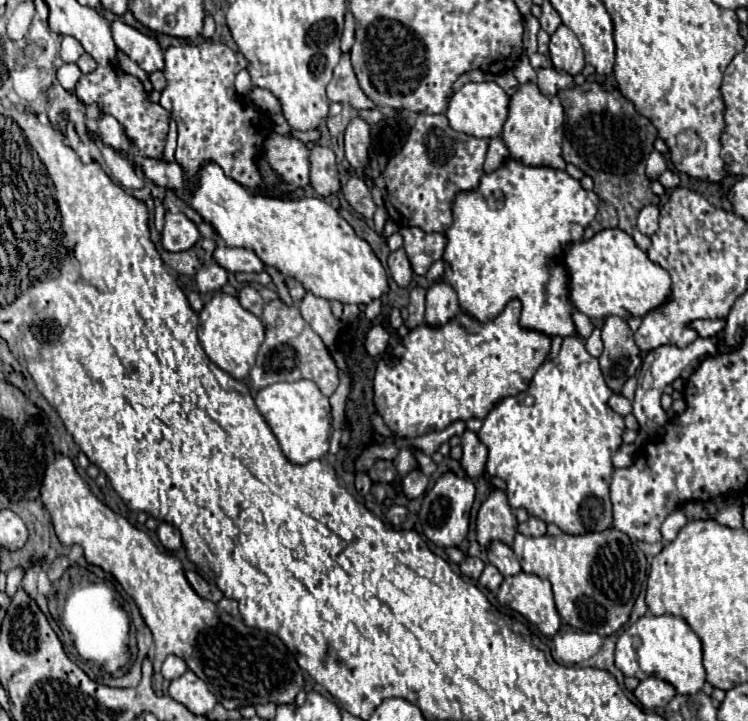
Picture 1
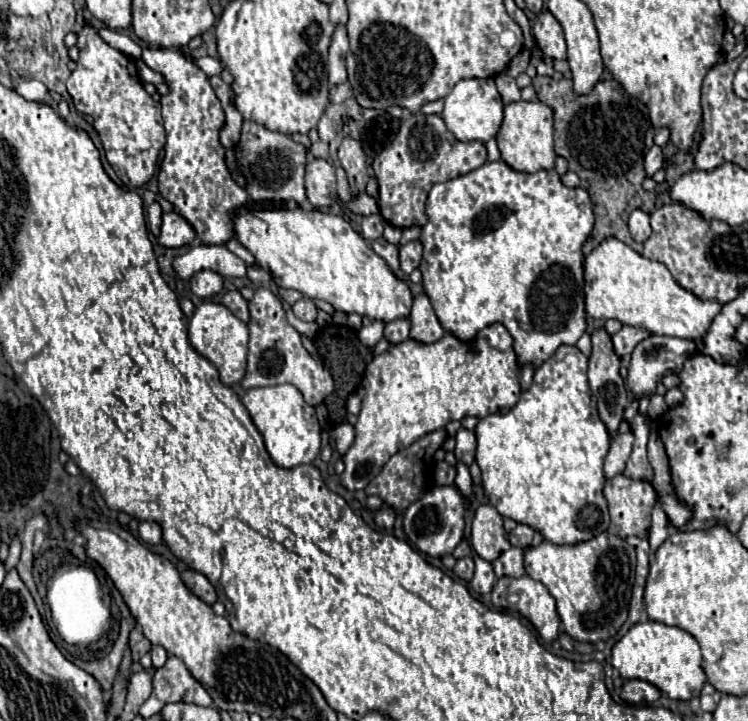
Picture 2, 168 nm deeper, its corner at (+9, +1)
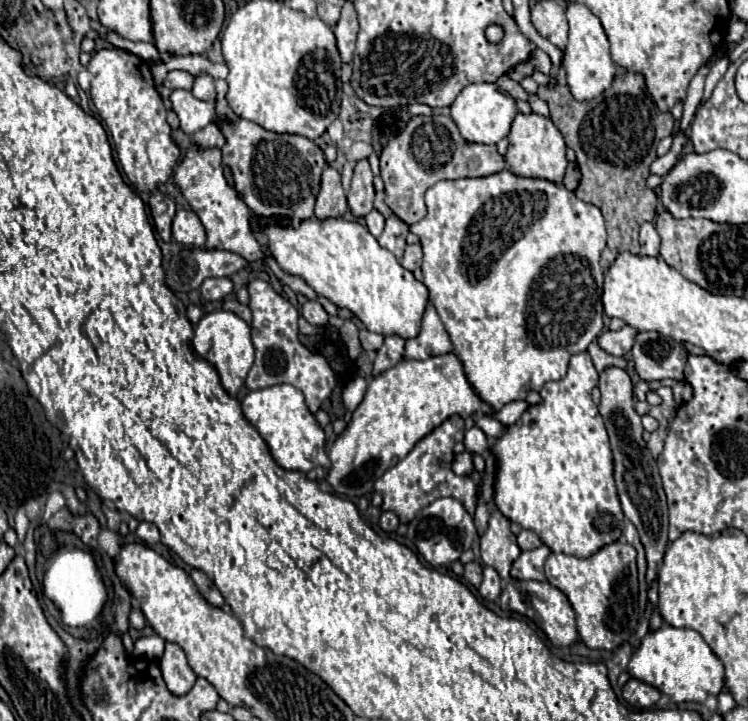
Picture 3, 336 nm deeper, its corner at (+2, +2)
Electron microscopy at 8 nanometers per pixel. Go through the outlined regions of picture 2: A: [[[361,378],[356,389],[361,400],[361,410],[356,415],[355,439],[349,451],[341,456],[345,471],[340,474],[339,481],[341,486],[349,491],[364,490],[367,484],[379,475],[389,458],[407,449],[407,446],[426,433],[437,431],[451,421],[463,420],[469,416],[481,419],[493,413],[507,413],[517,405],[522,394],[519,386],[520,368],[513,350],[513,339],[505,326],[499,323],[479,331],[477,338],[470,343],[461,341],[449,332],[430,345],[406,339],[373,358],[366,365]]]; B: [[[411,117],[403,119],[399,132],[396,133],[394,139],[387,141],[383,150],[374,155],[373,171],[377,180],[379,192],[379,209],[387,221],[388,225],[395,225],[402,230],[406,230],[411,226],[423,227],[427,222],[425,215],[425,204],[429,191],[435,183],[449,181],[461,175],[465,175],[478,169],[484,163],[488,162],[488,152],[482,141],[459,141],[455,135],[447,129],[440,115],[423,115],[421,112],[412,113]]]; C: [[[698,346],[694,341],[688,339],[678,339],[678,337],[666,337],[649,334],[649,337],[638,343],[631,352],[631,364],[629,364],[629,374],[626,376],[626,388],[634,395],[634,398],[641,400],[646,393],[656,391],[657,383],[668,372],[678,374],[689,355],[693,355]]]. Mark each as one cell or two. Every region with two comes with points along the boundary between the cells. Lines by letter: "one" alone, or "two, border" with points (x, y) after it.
A: one
B: one
C: one

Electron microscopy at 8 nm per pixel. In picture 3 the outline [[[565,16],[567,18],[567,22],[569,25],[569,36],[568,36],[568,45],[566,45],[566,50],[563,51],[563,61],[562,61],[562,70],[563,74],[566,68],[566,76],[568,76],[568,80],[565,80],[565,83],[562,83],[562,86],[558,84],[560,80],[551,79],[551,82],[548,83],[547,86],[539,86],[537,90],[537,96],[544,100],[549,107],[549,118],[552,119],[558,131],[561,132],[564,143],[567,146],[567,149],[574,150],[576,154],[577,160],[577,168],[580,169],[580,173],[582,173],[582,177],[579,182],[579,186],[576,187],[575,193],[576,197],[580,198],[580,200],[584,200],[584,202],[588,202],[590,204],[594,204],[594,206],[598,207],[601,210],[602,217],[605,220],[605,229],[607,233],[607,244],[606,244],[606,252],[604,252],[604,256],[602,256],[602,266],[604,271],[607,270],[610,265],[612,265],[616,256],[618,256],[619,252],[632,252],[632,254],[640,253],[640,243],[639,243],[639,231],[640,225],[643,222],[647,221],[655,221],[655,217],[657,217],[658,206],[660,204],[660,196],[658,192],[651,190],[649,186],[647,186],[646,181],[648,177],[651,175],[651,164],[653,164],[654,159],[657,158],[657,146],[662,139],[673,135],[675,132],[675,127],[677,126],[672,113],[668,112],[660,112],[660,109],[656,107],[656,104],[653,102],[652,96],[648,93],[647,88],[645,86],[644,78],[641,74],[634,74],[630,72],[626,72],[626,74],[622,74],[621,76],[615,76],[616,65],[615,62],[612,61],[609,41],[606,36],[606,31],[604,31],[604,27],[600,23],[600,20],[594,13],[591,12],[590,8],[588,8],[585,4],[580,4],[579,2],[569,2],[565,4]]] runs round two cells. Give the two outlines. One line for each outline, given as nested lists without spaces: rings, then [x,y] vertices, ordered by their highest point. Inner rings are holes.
[[[579,2],[566,3],[565,16],[569,25],[568,45],[566,45],[566,50],[563,51],[563,61],[561,66],[563,74],[566,68],[566,76],[568,76],[568,80],[565,80],[565,84],[568,85],[572,96],[574,96],[576,100],[579,100],[580,102],[593,100],[593,98],[601,96],[607,88],[610,88],[612,81],[614,81],[614,78],[616,77],[616,65],[611,58],[606,31],[604,31],[604,27],[600,23],[598,17],[596,17],[585,4],[580,4]]]
[[[626,72],[616,76],[610,88],[601,96],[580,102],[576,100],[565,83],[558,84],[560,80],[551,79],[547,86],[539,86],[537,96],[544,100],[549,107],[549,118],[552,119],[558,131],[561,132],[567,149],[574,150],[577,160],[577,168],[582,177],[579,186],[576,187],[576,197],[584,202],[594,204],[601,210],[605,220],[607,233],[606,252],[602,256],[604,271],[612,265],[619,252],[640,253],[639,231],[643,222],[655,221],[657,217],[660,196],[658,192],[651,190],[646,181],[651,175],[651,164],[657,158],[657,146],[662,139],[673,135],[677,126],[672,113],[660,112],[648,93],[644,78],[641,74]]]

